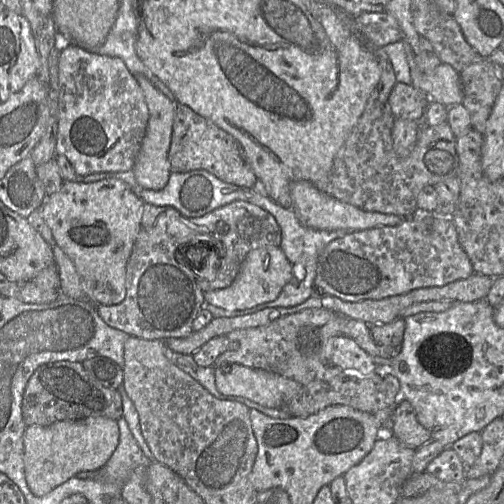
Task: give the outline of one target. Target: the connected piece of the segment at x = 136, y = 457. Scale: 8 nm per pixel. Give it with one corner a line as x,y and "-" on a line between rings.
122,416
117,420
119,427
119,442
118,445
101,469
105,470
105,473
112,478
110,479
98,479
97,481
104,483
111,483
111,481
121,481
119,476
122,476
124,480
128,480
132,471
141,463
146,461
144,453
141,451
141,447
138,445
134,438
129,425
125,418

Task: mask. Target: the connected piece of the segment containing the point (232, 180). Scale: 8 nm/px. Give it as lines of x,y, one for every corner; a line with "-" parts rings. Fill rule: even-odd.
180,103
176,106
168,159
170,171
174,173
206,170
226,183
243,188
253,188
258,182
238,141
211,121

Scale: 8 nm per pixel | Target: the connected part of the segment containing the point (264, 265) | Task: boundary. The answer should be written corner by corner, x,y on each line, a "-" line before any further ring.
263,246
251,250
245,257
233,283
223,289
204,292
204,301
228,311
253,308
275,300
291,280
292,266
280,246

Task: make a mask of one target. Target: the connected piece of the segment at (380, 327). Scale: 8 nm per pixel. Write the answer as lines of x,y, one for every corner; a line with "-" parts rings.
400,317
389,323
375,324
369,327
380,354
388,359
393,359
400,353
404,330
405,320

